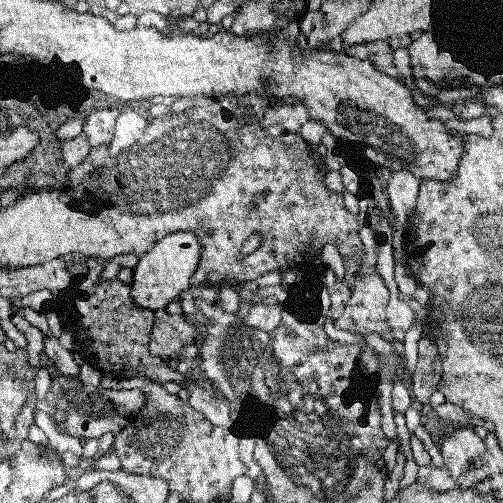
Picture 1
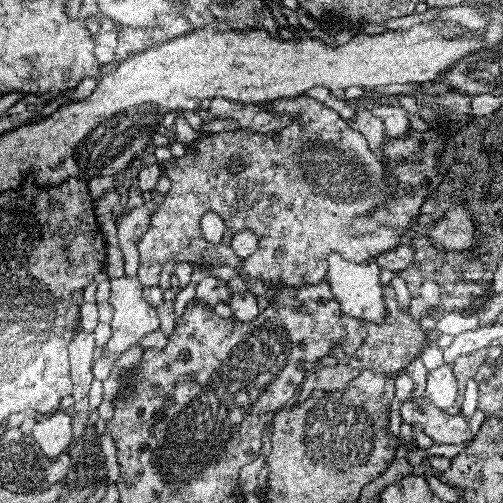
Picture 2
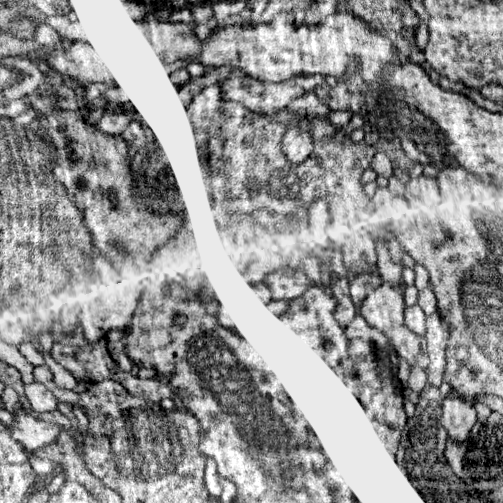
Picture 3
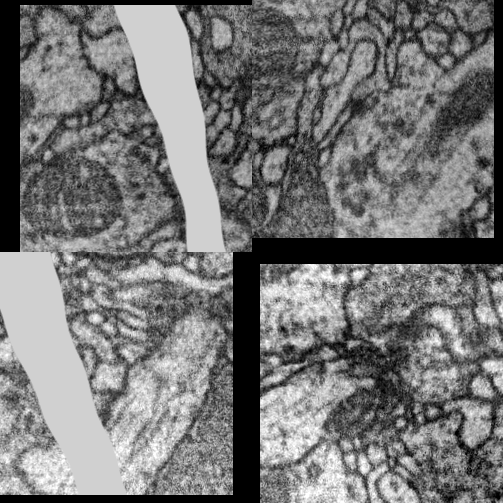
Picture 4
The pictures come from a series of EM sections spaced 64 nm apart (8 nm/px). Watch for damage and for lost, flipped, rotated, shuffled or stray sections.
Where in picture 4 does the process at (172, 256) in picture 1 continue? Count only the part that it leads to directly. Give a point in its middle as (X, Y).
(114, 56)

